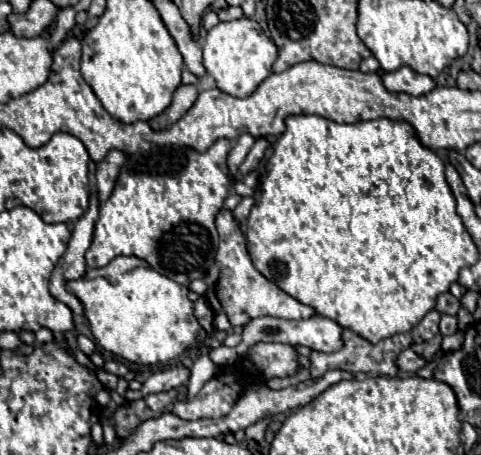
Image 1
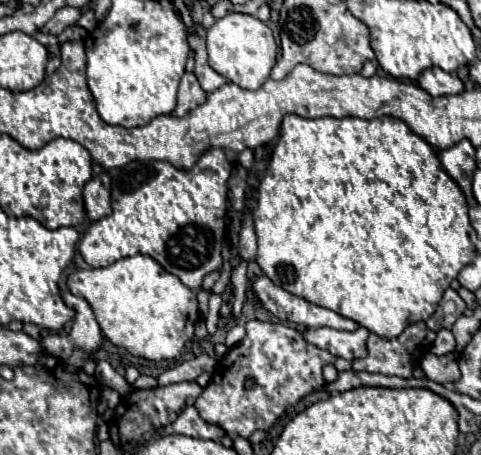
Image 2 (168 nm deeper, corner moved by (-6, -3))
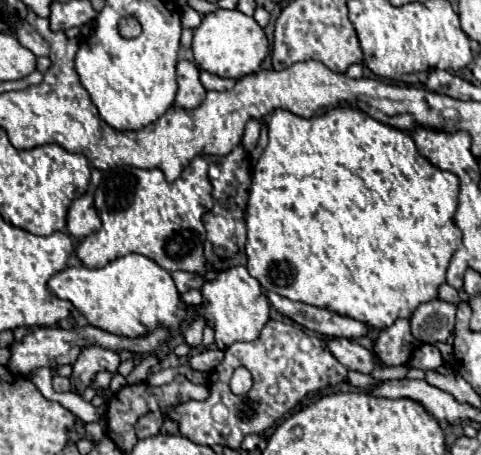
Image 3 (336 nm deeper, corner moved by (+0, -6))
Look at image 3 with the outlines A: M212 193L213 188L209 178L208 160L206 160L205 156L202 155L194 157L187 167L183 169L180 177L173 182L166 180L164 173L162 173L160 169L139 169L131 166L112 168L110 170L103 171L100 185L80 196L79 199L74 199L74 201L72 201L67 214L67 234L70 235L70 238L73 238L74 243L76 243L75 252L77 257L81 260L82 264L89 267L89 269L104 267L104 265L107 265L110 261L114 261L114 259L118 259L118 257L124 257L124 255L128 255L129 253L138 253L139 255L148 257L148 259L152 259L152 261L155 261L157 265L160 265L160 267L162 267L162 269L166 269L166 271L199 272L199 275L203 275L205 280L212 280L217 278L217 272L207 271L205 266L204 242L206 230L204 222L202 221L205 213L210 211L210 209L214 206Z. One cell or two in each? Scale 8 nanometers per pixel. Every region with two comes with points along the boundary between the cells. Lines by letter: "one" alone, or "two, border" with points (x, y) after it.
A: two, border (92, 190), (92, 206), (99, 218), (100, 225), (94, 232), (76, 243)

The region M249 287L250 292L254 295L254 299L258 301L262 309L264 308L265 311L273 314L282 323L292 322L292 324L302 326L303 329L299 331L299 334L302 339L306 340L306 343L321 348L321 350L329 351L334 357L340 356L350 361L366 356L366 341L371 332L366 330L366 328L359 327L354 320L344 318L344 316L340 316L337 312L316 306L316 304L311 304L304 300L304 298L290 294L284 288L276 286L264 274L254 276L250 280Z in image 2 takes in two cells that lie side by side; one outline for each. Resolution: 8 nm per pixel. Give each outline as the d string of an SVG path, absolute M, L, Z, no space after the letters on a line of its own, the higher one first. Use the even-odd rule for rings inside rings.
M264 274L254 276L249 287L262 309L273 314L282 323L292 322L305 328L328 327L345 331L353 331L359 327L354 320L290 294L284 288L276 286Z
M303 327L299 334L302 339L306 340L306 343L329 351L334 357L340 356L351 361L366 356L366 341L371 332L361 327L353 331L328 327Z

